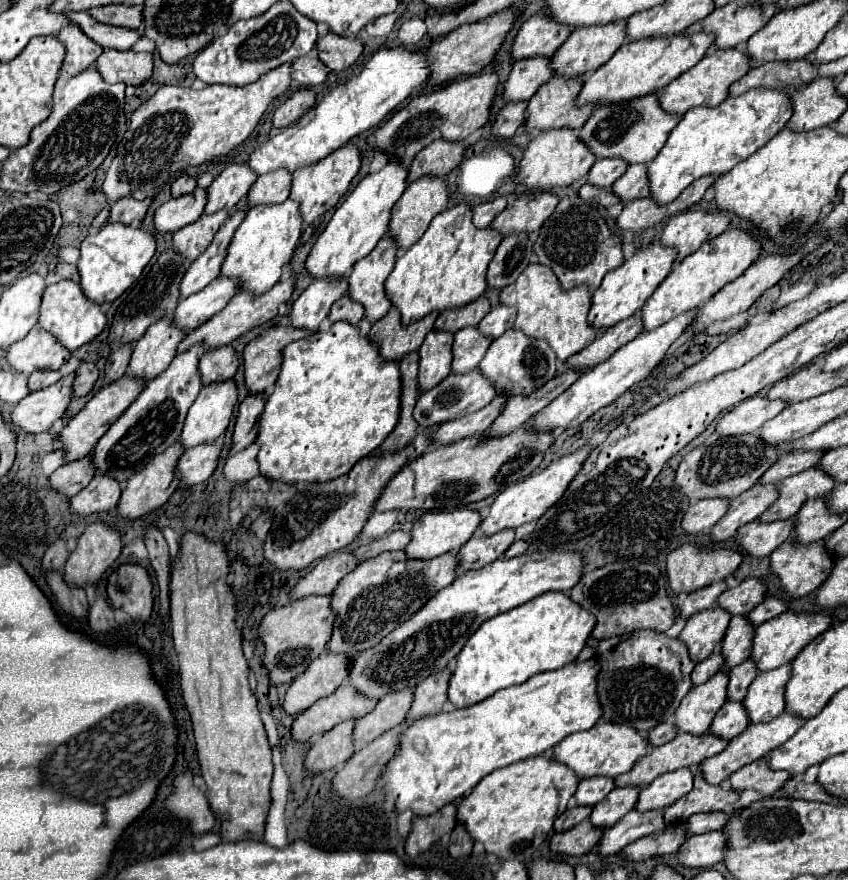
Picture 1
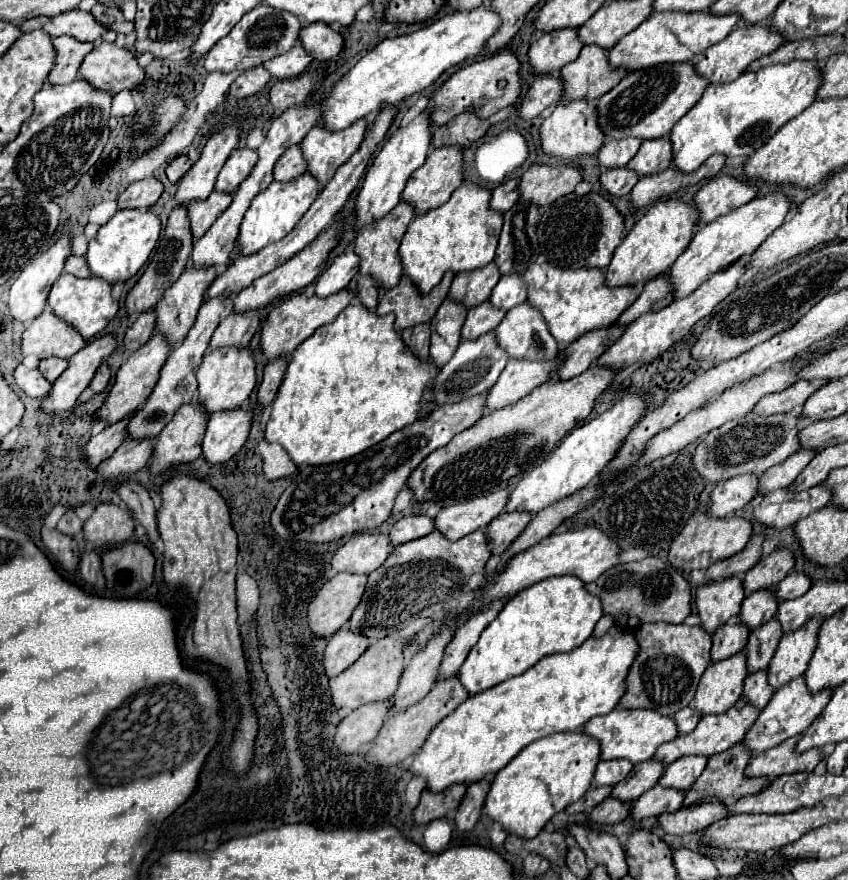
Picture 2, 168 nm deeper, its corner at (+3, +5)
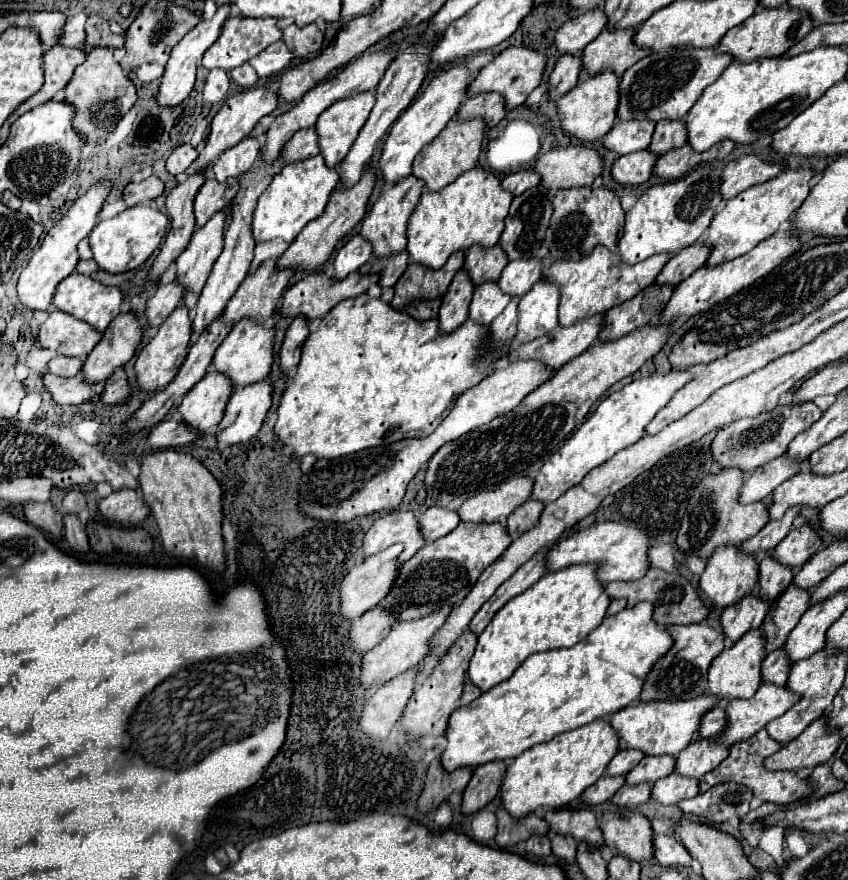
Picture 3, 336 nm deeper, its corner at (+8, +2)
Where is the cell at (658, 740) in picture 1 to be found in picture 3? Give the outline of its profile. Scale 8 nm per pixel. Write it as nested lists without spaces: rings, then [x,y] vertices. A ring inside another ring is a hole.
[[[719,704],[717,708],[711,710],[711,714],[707,712],[701,720],[701,736],[703,738],[711,738],[711,736],[719,736],[723,730],[727,728],[727,714],[725,714],[725,704]]]

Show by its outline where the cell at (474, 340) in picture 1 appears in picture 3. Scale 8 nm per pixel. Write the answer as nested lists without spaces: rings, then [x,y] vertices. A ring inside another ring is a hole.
[[[483,282],[475,288],[469,318],[477,324],[491,324],[509,304],[511,296],[499,292],[497,282]]]

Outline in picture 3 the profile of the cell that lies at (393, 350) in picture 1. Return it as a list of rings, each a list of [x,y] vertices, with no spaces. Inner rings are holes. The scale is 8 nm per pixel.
[[[453,254],[443,270],[427,270],[427,266],[411,262],[395,284],[395,298],[391,300],[391,304],[395,308],[403,308],[415,298],[441,298],[457,270],[461,270],[463,258],[465,254]]]

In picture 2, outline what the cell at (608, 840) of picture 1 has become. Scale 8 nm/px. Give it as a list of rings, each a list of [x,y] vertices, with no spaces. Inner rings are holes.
[[[656,785],[650,791],[646,791],[640,799],[632,801],[628,817],[634,823],[638,823],[642,819],[648,819],[648,817],[658,817],[662,813],[680,809],[682,807],[682,799],[684,799],[684,791],[666,789],[666,787]]]

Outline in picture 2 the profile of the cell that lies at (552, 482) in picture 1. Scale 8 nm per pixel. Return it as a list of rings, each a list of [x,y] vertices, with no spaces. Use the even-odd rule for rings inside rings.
[[[626,395],[600,417],[568,433],[542,465],[534,467],[518,481],[518,485],[510,491],[504,511],[528,511],[536,515],[544,507],[572,495],[574,491],[584,489],[600,475],[600,469],[604,469],[606,463],[614,457],[616,449],[622,445],[624,437],[636,425],[642,413],[646,413],[646,401],[640,395]]]

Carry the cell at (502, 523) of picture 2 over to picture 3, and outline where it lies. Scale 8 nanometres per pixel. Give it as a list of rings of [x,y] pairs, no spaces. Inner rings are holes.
[[[527,500],[523,506],[519,506],[505,524],[509,530],[509,536],[515,540],[523,536],[527,530],[531,530],[531,526],[535,526],[535,522],[539,520],[543,508],[545,508],[545,502],[539,502],[539,500]]]

